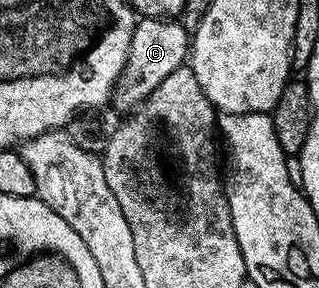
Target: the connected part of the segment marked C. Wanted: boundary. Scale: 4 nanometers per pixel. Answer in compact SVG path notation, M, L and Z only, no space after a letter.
M140 18L130 38L130 54L126 58L126 66L116 80L112 90L111 107L116 107L120 114L127 114L144 100L158 85L174 74L189 59L190 33L176 18Z

